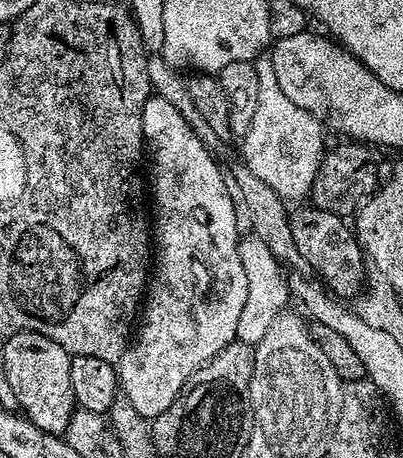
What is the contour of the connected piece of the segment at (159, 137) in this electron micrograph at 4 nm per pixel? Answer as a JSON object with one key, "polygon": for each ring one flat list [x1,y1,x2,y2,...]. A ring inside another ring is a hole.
{"polygon":[[154,93,145,101,141,125,145,147,149,152,149,163,151,159,149,187,150,190,151,187,155,190,153,270,145,288,145,306,141,311,143,324,140,327,138,324,137,334,119,360,117,370,121,394,129,397,133,409,137,409,137,413,150,421,165,413,169,405,173,405,185,381,189,381,189,377,198,367,221,353,225,345,236,342,237,321,245,306,247,280,239,256,241,230,239,231,237,203,233,198,228,176,211,156,212,148,195,136,195,128,189,120,181,117,174,105,165,101,165,97]]}

